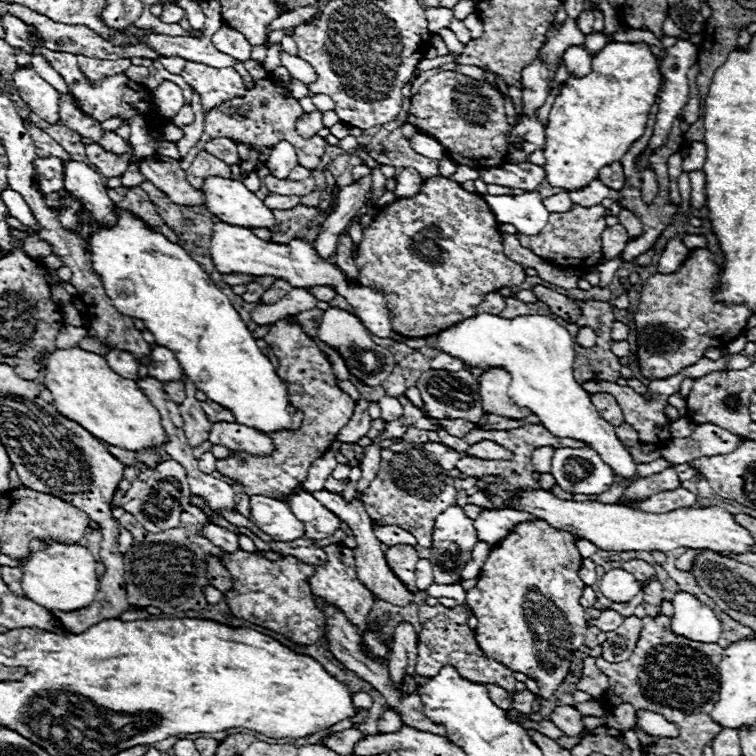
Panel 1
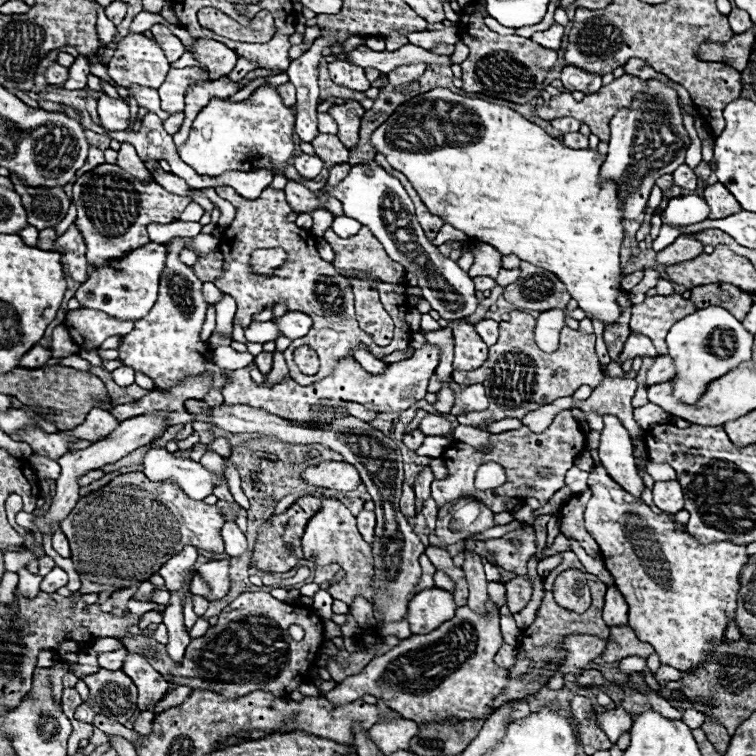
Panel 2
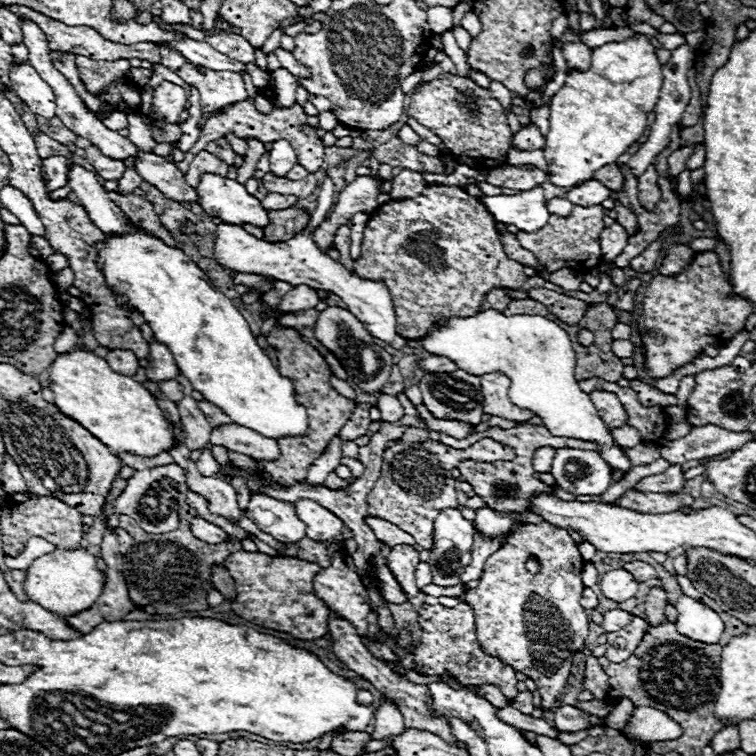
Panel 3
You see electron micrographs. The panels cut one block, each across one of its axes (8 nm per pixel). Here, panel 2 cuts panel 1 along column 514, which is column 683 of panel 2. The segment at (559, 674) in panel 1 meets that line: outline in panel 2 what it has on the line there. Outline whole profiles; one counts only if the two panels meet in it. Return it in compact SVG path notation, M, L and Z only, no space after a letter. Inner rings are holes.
M600 462L592 466L588 486L592 490L592 498L584 510L586 530L594 534L606 570L612 574L616 588L630 606L628 626L632 626L640 640L654 646L662 664L680 672L700 668L698 664L706 662L710 652L714 652L714 644L724 640L728 622L736 618L740 570L748 560L746 546L730 542L708 546L698 544L684 526L676 524L674 514L654 514L640 498L630 496L620 484L614 484Z

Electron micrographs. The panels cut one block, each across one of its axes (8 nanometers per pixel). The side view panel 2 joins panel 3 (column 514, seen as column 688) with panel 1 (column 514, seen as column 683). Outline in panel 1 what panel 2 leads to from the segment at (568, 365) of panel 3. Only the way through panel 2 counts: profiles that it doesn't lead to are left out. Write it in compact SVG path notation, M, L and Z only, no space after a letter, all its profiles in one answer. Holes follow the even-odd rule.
M478 314L474 318L462 320L448 330L442 330L426 338L426 344L440 346L446 354L458 356L468 364L498 364L512 376L510 398L536 414L548 432L560 438L576 438L596 452L622 480L636 476L638 464L634 462L628 446L620 442L614 426L608 424L598 410L592 406L588 392L572 376L572 336L550 316L518 316L512 320L500 318L496 314Z

